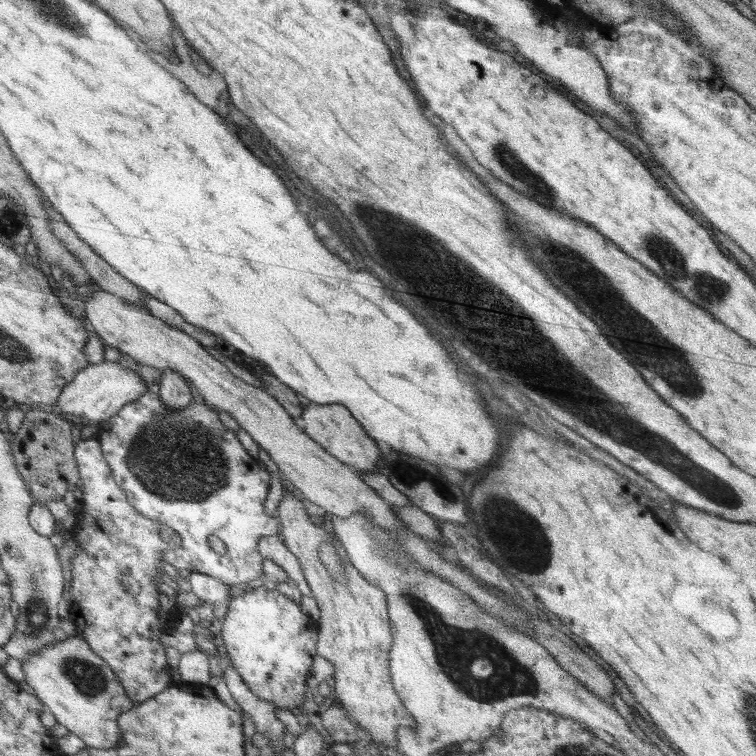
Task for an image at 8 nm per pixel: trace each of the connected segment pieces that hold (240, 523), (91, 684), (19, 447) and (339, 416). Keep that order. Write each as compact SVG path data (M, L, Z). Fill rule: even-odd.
M146 392L97 427L99 434L96 439L102 448L102 455L128 502L146 518L170 526L179 535L181 546L163 552L162 558L166 562L180 570L184 568L192 573L213 576L230 587L264 576L258 542L260 538L277 535L279 531L278 519L264 511L270 475L259 460L248 454L236 433L222 424L215 408L192 400L188 407L170 411L162 404L159 394ZM210 536L224 542L225 554L219 555L210 548Z
M79 635L63 638L30 655L21 664L26 684L69 732L79 736L88 747L113 750L124 746L117 718L137 702L126 694L110 665L89 648L85 639Z
M50 408L26 409L24 422L14 434L11 445L14 450L14 461L18 464L18 470L21 471L22 478L35 502L46 505L51 500L64 498L68 490L74 491L80 485L72 428L66 420L54 416Z
M310 403L303 407L299 423L303 431L314 442L317 442L327 454L334 456L338 461L350 465L362 473L379 472L379 466L382 464L382 452L377 442L368 436L362 425L353 418L344 405Z

